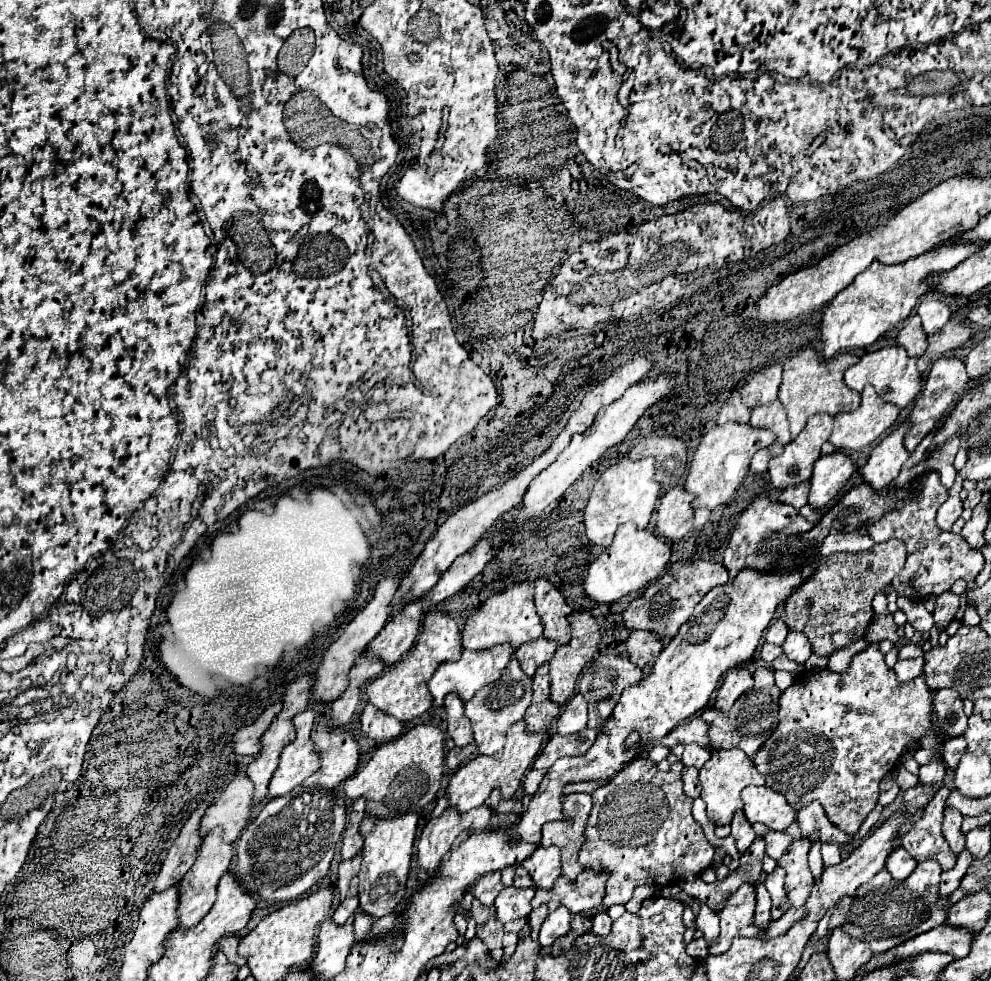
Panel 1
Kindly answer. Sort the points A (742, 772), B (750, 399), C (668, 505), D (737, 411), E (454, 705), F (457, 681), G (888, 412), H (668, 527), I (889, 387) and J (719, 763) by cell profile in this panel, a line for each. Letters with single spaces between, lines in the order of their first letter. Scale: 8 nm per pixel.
A J
B
C H
D
E
F
G
I

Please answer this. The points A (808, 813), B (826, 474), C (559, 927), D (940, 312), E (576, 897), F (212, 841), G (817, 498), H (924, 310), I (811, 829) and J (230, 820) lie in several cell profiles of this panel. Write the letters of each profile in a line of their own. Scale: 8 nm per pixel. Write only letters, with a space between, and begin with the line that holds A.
A I
B G
C
D H
E
F
J

